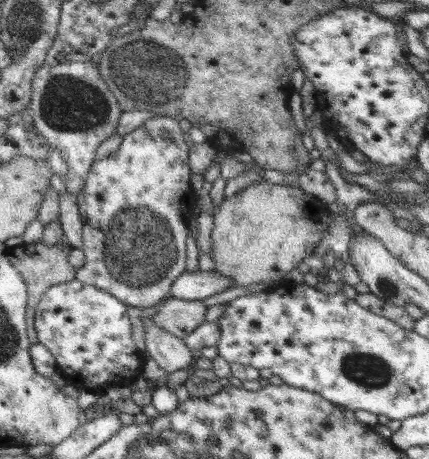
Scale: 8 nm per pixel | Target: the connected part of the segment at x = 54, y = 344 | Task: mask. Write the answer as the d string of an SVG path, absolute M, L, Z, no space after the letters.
M70 281L51 285L36 306L38 342L54 357L58 372L80 392L101 392L106 386L130 385L140 375L141 352L132 339L128 307L93 285Z

